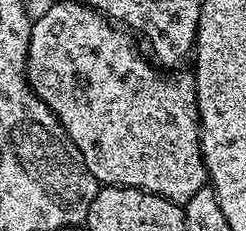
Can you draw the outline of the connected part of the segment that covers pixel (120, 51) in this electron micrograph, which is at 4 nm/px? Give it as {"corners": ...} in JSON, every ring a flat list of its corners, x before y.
{"corners":[[125,31,117,37,31,37,25,73,35,95,51,107,67,135,71,135,71,143,79,147,87,171,95,175,98,183,144,189,184,207,195,191,206,188,209,179,201,154,197,79,192,72,173,71,166,75,160,68,149,69,150,62,137,54,136,44]]}

